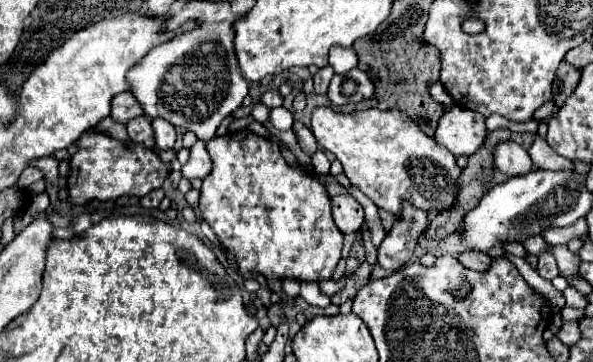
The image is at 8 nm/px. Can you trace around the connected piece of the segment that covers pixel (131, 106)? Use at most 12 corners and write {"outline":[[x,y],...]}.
{"outline":[[130,91],[112,99],[110,117],[118,123],[142,115]]}

